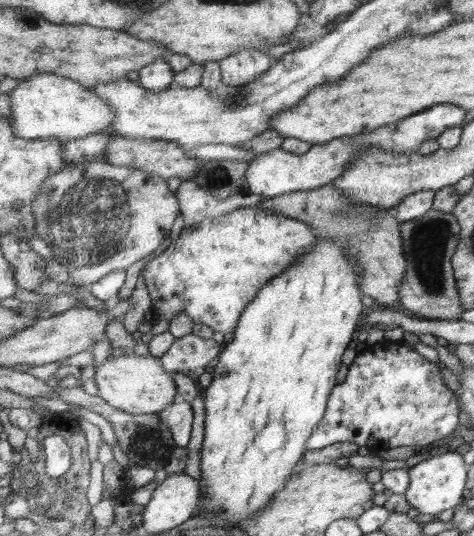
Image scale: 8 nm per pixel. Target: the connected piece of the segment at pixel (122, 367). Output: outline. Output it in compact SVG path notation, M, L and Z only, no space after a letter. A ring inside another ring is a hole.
M132 354L108 357L102 364L95 365L94 384L98 386L98 395L118 410L134 414L154 414L164 412L179 397L176 383L161 364L161 360L148 356L138 357Z

